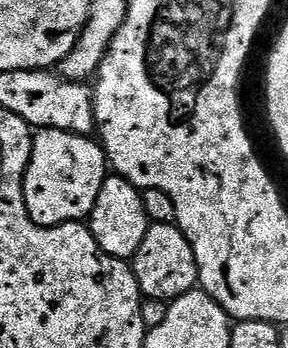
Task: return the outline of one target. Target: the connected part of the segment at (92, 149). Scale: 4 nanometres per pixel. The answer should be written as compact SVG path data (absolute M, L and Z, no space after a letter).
M53 127L37 130L32 141L32 156L24 174L24 200L28 215L39 227L57 227L63 223L87 220L94 209L94 201L98 201L98 189L102 189L102 181L109 174L108 158L95 138Z

